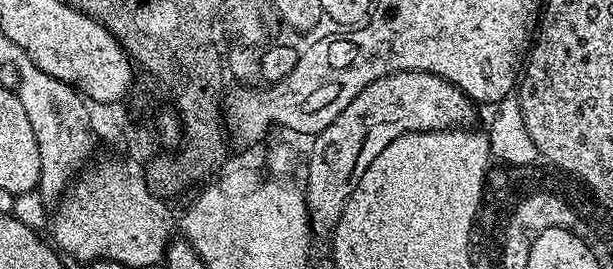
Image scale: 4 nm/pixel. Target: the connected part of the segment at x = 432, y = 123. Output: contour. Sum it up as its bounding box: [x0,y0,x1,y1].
[303,71,475,240]

